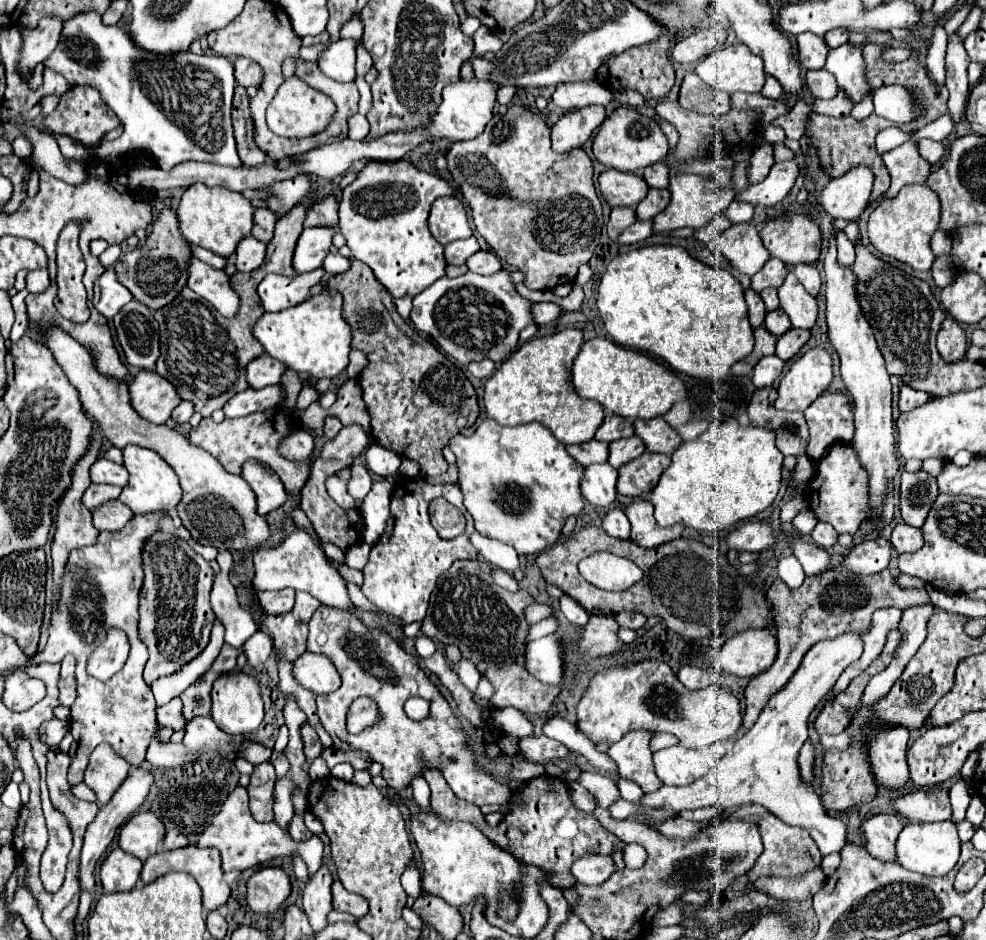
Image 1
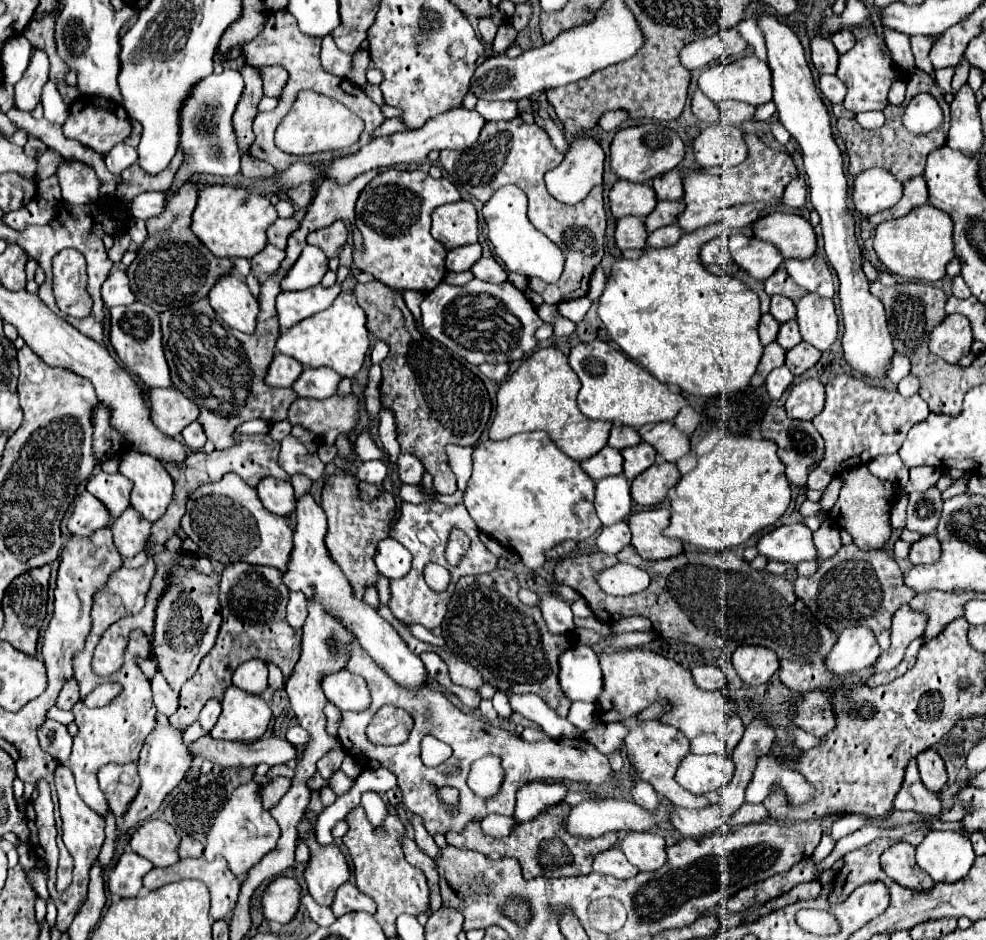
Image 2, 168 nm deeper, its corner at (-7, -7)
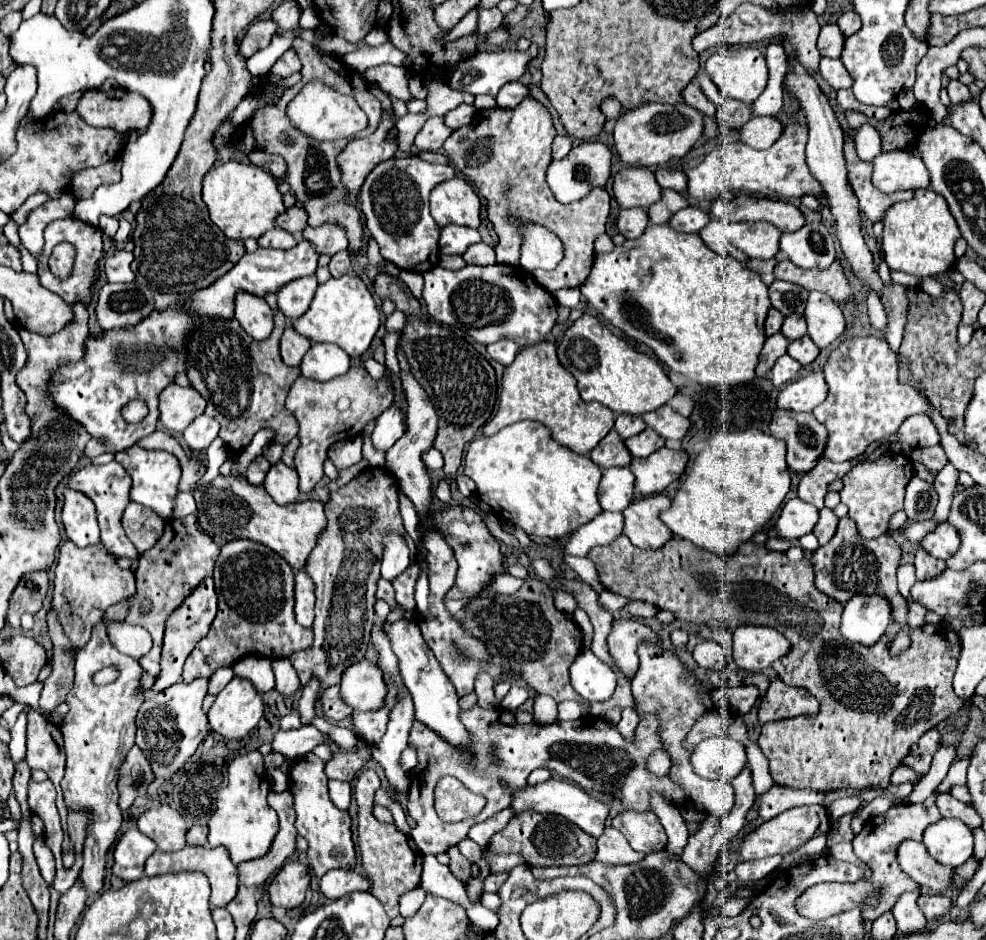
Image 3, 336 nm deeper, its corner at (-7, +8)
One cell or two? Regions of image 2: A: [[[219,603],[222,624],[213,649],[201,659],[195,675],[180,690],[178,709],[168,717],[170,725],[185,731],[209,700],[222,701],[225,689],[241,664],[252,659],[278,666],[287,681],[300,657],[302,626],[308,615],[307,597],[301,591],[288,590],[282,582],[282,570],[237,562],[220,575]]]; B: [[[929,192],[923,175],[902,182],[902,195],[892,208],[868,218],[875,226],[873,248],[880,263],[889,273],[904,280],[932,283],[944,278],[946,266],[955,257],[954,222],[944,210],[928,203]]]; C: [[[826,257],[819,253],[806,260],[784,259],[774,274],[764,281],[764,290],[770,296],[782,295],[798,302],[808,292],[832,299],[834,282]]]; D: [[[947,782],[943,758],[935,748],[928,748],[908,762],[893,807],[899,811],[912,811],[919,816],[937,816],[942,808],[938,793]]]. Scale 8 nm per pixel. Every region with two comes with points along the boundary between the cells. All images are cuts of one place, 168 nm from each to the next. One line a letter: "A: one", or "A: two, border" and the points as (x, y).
A: two, border (290, 591), (285, 606), (285, 618), (293, 627), (301, 629)
B: two, border (927, 203), (916, 205), (904, 215), (881, 221), (875, 226)
C: two, border (781, 265), (788, 275), (806, 292)
D: two, border (916, 757), (915, 760), (921, 782), (928, 789), (937, 793)

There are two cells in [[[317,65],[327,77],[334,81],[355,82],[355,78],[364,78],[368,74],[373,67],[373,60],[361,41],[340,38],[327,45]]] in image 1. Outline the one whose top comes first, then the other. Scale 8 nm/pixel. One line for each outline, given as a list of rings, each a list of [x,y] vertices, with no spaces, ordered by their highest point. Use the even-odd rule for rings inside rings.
[[[340,38],[327,45],[317,62],[318,68],[327,77],[339,82],[355,82],[357,65],[357,42]]]
[[[361,41],[357,42],[357,65],[355,68],[357,78],[364,78],[372,67],[373,60],[370,53],[366,52]]]

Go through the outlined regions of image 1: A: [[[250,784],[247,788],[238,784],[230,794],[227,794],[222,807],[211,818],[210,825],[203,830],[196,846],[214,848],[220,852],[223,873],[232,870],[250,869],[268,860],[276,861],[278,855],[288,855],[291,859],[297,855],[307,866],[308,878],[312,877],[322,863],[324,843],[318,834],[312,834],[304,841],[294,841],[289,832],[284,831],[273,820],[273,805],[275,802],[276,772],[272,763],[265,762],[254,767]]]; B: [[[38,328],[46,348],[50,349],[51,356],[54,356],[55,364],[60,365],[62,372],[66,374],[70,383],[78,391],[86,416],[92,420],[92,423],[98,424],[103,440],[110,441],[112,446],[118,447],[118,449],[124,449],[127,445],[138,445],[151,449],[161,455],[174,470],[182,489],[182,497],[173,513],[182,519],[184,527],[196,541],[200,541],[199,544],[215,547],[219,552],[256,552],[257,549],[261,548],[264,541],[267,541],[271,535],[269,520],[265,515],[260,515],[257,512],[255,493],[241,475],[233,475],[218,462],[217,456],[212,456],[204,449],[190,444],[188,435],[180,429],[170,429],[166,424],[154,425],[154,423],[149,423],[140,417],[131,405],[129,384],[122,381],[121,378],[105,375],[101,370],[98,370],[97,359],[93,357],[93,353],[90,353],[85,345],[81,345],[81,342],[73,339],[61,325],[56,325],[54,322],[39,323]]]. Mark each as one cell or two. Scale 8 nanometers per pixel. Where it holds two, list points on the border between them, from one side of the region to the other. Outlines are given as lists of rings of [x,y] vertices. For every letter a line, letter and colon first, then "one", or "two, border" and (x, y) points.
A: two, border (247, 788), (246, 792), (251, 815), (259, 821), (273, 820)
B: one

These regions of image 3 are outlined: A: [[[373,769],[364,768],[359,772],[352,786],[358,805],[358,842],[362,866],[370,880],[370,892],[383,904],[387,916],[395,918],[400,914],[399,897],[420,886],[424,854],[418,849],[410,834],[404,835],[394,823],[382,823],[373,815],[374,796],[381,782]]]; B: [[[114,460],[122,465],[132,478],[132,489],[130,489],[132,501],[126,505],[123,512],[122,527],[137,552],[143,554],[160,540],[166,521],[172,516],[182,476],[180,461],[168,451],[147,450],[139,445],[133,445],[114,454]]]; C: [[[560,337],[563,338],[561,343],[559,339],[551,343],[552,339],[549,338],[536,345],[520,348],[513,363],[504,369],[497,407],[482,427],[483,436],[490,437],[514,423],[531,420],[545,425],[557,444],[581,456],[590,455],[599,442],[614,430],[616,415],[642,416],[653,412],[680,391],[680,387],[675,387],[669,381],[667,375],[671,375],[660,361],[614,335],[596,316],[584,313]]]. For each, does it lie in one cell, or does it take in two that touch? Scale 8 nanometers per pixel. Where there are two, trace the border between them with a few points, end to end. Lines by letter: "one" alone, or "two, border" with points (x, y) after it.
A: one
B: two, border (132, 500), (150, 508), (165, 521)
C: two, border (557, 341), (556, 357), (575, 379), (580, 397), (585, 401), (603, 404), (616, 414)

